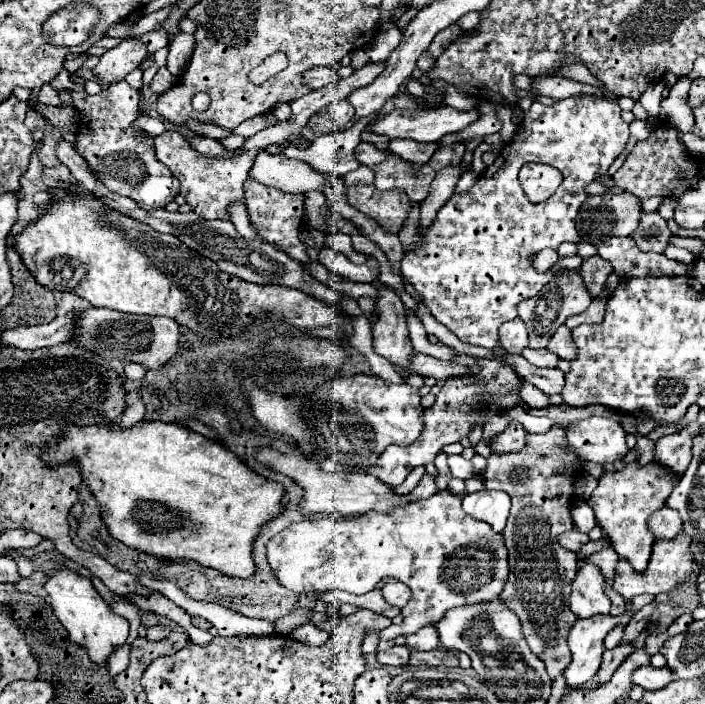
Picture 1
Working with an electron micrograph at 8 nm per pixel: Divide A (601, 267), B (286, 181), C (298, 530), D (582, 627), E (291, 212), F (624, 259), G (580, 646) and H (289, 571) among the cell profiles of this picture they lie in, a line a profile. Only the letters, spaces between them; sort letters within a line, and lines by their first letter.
A
B
C H
D G
E
F

